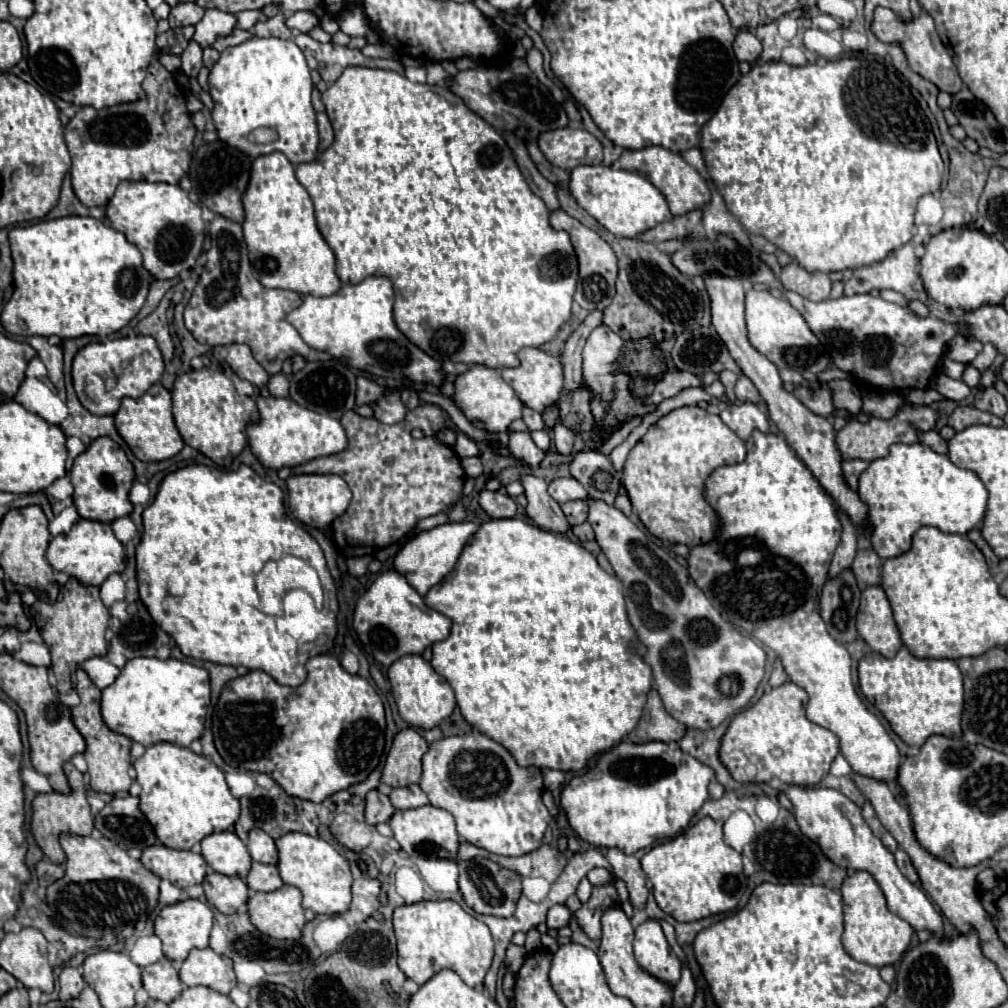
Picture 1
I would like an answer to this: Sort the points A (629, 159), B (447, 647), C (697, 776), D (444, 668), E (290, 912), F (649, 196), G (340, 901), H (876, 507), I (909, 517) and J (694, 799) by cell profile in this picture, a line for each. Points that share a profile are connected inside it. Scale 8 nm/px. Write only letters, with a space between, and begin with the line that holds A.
A
B D
C J
E
F
G
H I

